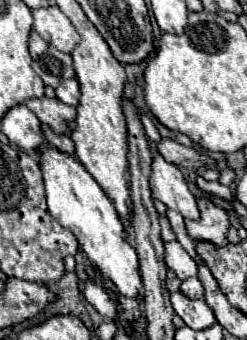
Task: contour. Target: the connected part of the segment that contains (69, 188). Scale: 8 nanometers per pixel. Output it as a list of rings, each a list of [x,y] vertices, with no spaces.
[[[50,143],[40,145],[40,169],[46,183],[48,211],[52,213],[52,217],[60,221],[62,227],[74,233],[90,263],[96,265],[104,277],[114,281],[122,295],[142,299],[142,279],[136,249],[132,243],[124,241],[122,221],[118,219],[112,201],[100,189],[96,179],[82,167],[82,163],[74,155],[62,153]]]

